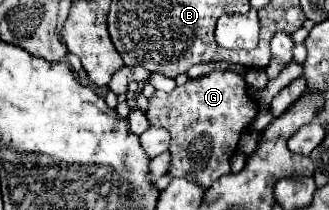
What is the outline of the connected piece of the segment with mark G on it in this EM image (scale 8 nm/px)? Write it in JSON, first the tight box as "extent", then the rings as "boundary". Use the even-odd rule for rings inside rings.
{"extent":[147,71,257,189],"boundary":[[[211,71],[205,77],[191,79],[173,93],[157,91],[149,101],[147,119],[153,127],[163,127],[171,135],[171,167],[167,175],[191,179],[203,189],[231,173],[229,159],[237,151],[239,137],[257,115],[257,105],[247,95],[247,83],[233,71]]]}

